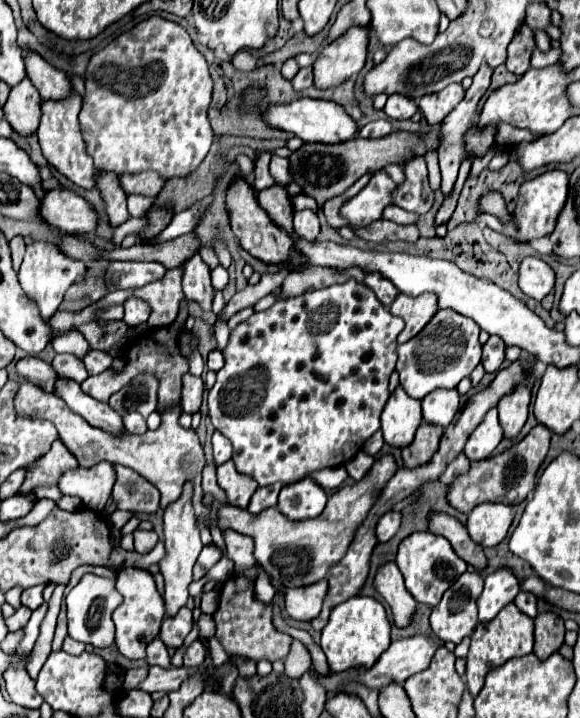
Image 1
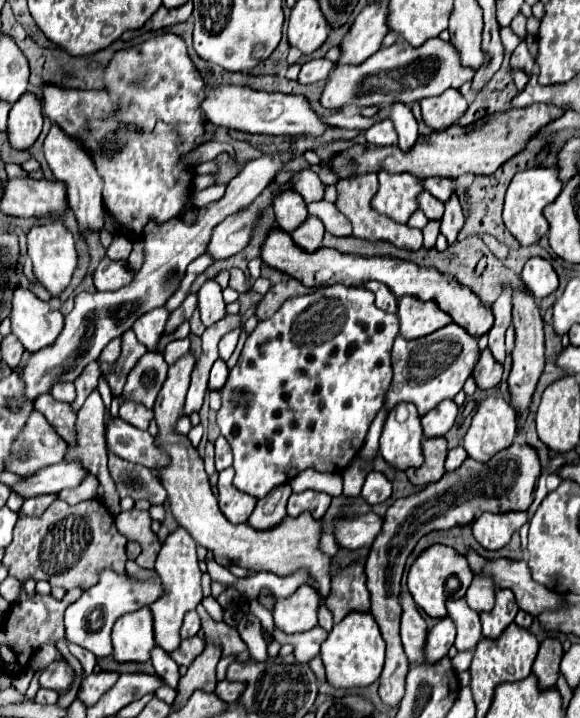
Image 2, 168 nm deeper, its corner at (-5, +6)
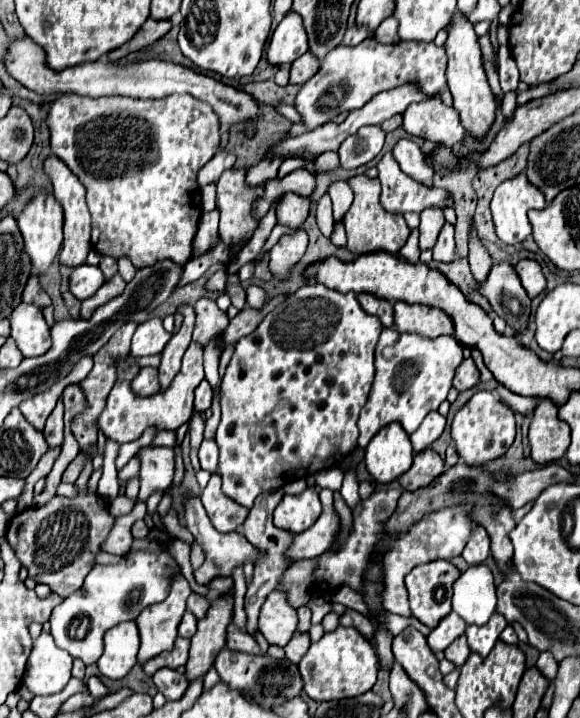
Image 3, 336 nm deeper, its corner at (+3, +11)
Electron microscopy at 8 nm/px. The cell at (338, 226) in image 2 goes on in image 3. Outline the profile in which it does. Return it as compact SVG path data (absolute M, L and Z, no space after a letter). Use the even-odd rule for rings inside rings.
M336 221L334 223L334 231L332 231L332 237L330 239L332 239L332 243L336 243L336 246L347 245L347 237L342 221Z

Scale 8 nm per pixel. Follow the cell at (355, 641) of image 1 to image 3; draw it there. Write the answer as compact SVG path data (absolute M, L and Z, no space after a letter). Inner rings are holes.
M338 625L338 629L334 629L332 633L324 633L320 641L310 645L298 667L304 677L304 691L316 701L330 701L356 697L370 691L376 683L378 657L374 645L356 627Z

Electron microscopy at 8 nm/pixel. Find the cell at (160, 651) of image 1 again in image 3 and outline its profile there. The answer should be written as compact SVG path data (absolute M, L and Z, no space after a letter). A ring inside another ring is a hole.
M162 667L162 669L158 669L156 671L156 675L152 677L152 681L154 681L154 685L158 687L158 691L166 697L166 699L180 699L182 697L182 693L186 691L186 687L188 687L188 681L186 681L186 677L182 675L182 673L178 673L176 669L172 671L172 669L166 669L166 667Z

